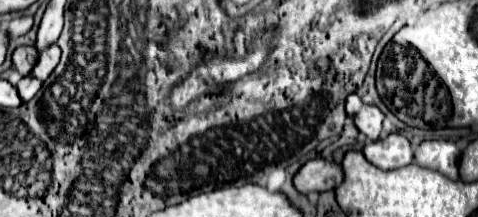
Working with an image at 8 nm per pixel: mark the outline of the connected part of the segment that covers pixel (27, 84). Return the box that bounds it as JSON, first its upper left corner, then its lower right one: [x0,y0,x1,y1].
[16,76,42,102]

